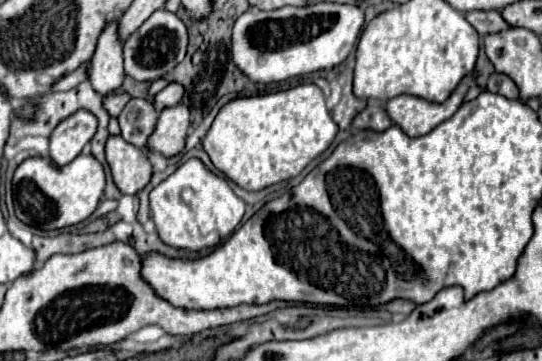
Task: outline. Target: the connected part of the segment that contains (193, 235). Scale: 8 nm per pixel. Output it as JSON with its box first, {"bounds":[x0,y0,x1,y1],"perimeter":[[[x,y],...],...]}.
{"bounds":[149,158,245,252],"perimeter":[[[191,158],[181,164],[167,180],[153,188],[149,200],[151,218],[157,226],[159,238],[167,246],[191,252],[215,248],[219,242],[233,234],[245,214],[245,202],[235,196],[227,180],[209,172],[197,158]]]}

